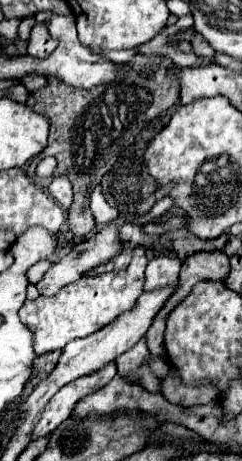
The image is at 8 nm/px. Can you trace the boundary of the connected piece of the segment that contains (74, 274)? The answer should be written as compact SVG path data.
M108 224L94 238L86 242L78 242L60 262L56 262L44 274L44 278L36 284L36 288L42 296L54 296L60 288L82 278L84 270L108 262L120 250L122 244L118 242L118 226Z

